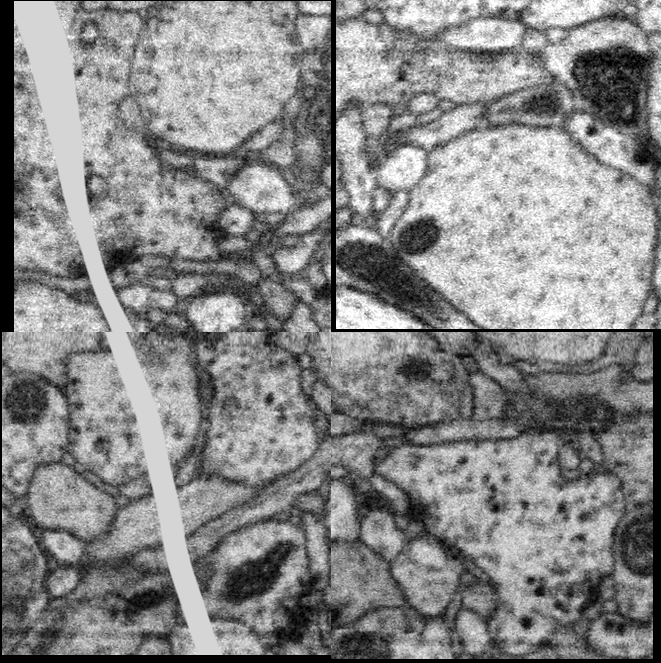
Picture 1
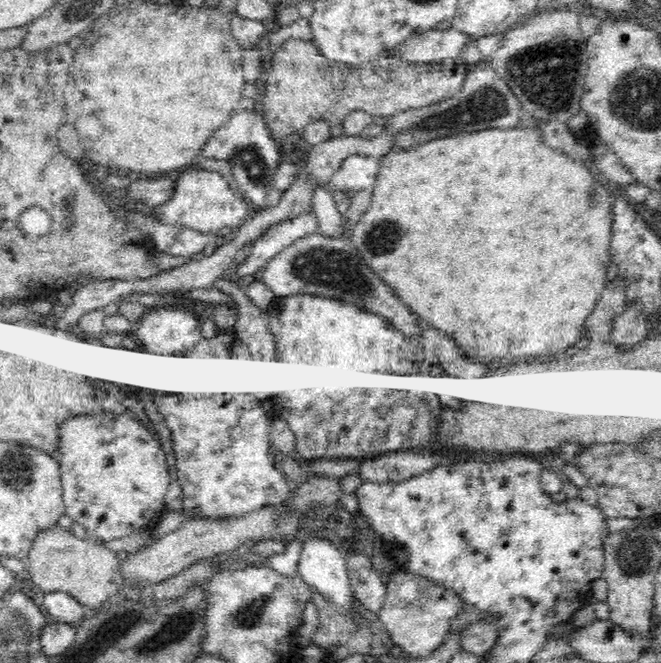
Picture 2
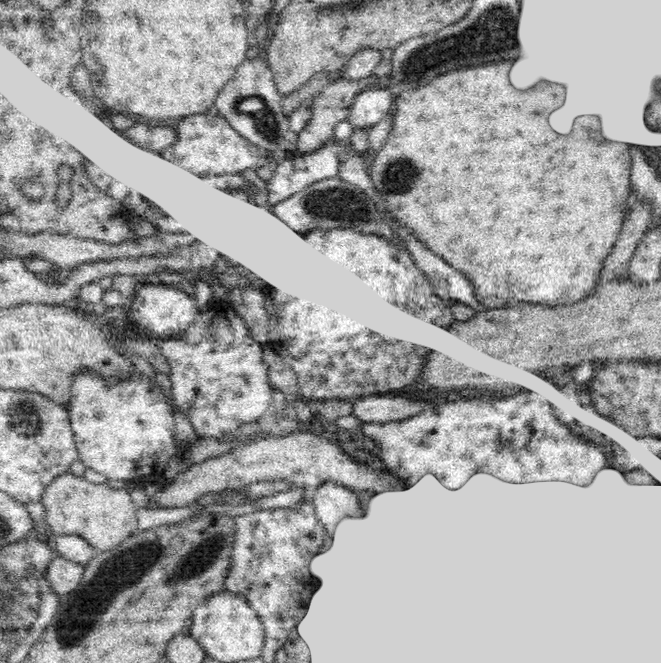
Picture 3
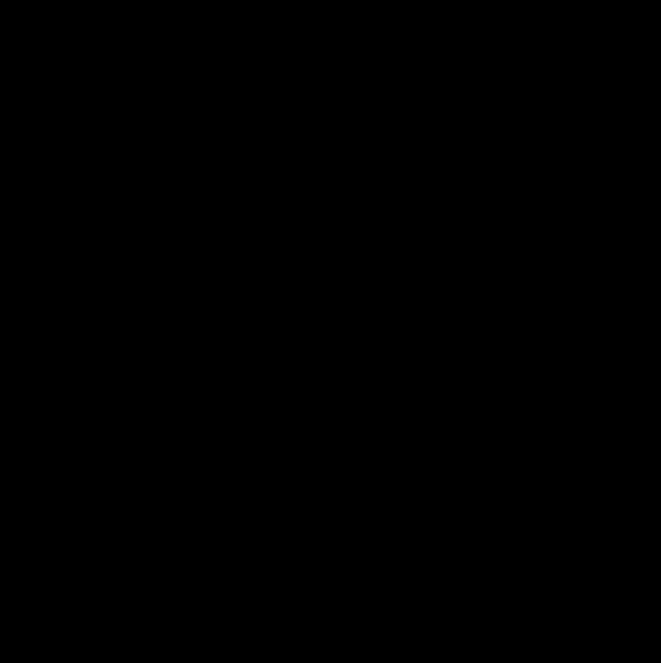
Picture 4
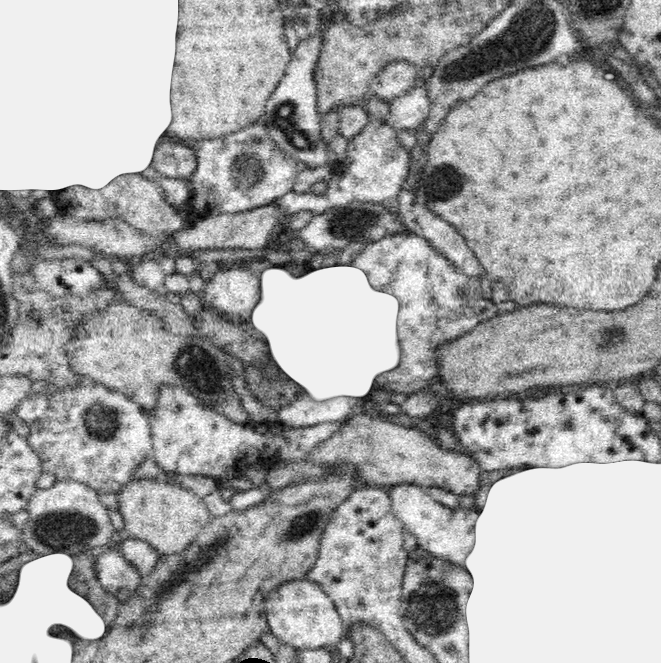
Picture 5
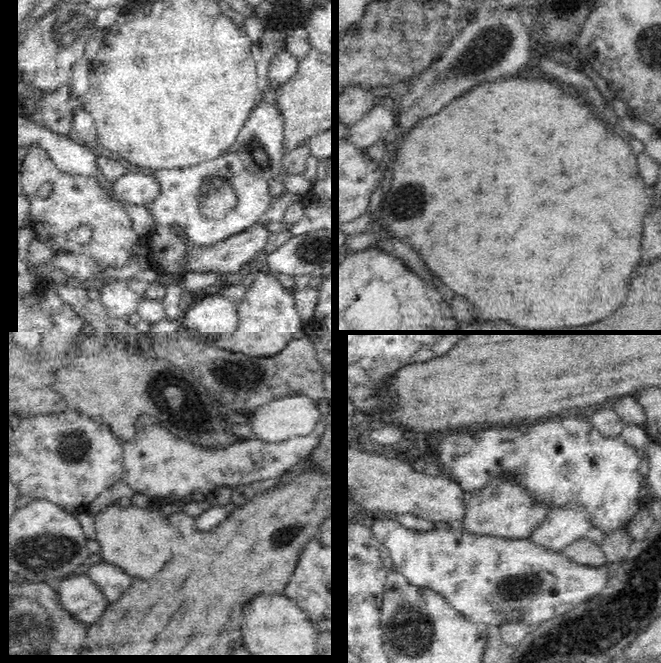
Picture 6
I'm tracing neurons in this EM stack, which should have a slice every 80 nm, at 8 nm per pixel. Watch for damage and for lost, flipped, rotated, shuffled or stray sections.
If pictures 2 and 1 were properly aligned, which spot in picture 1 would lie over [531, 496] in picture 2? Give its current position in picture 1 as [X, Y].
[550, 473]

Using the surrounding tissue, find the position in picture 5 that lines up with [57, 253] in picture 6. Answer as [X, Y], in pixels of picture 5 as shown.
[82, 224]

